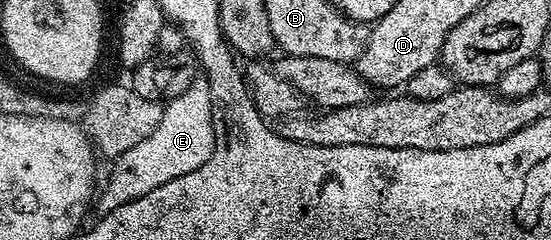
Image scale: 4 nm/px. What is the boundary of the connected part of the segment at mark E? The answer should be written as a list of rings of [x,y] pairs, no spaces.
[[[199,75],[185,91],[181,91],[181,95],[163,105],[161,123],[157,123],[153,135],[141,139],[137,147],[129,147],[129,151],[114,158],[112,165],[115,166],[94,198],[94,212],[96,209],[99,215],[112,213],[133,199],[141,199],[141,195],[149,195],[153,187],[161,187],[161,183],[169,183],[169,179],[197,171],[197,167],[201,167],[214,151],[216,136],[217,109],[211,100],[206,76]]]

